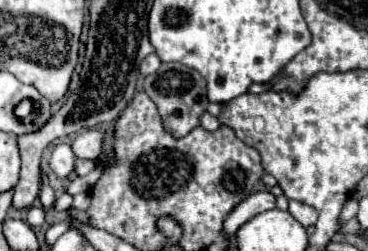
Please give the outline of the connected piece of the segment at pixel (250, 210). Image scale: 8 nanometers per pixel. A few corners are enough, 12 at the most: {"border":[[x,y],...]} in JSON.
{"border":[[270,191],[246,197],[226,219],[224,231],[238,231],[254,215],[274,209]]}

